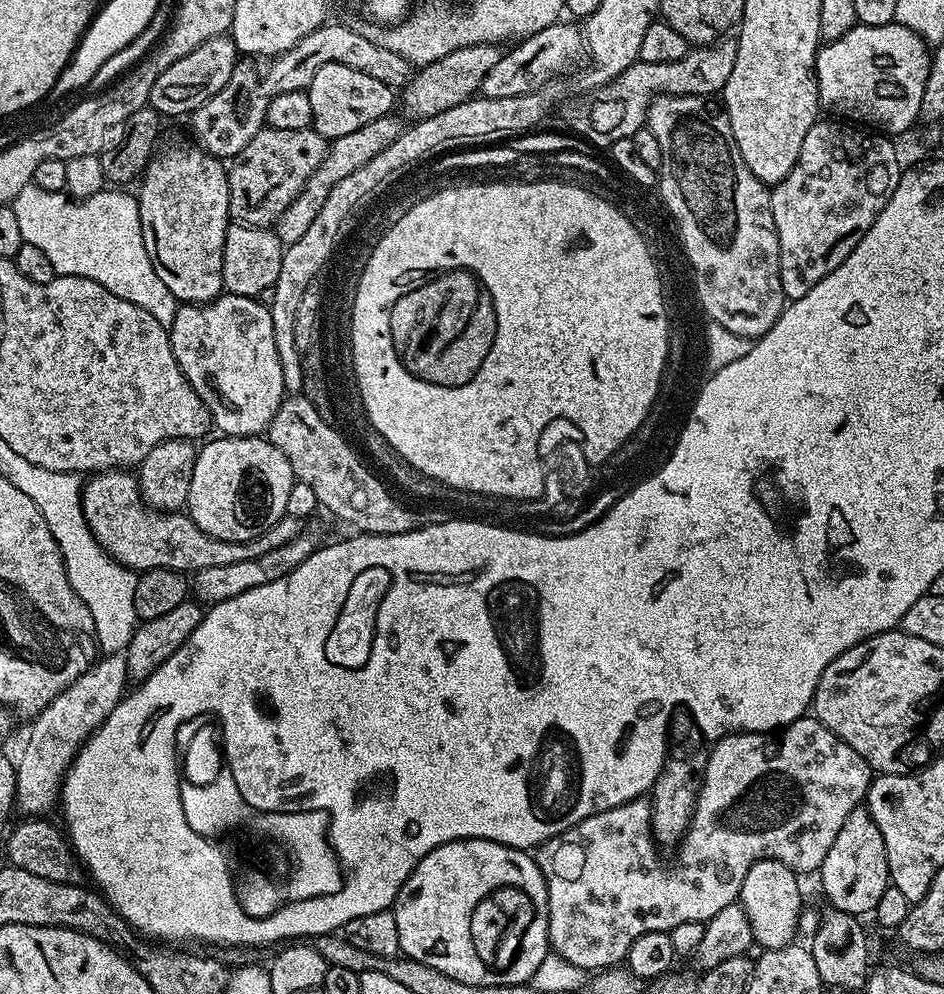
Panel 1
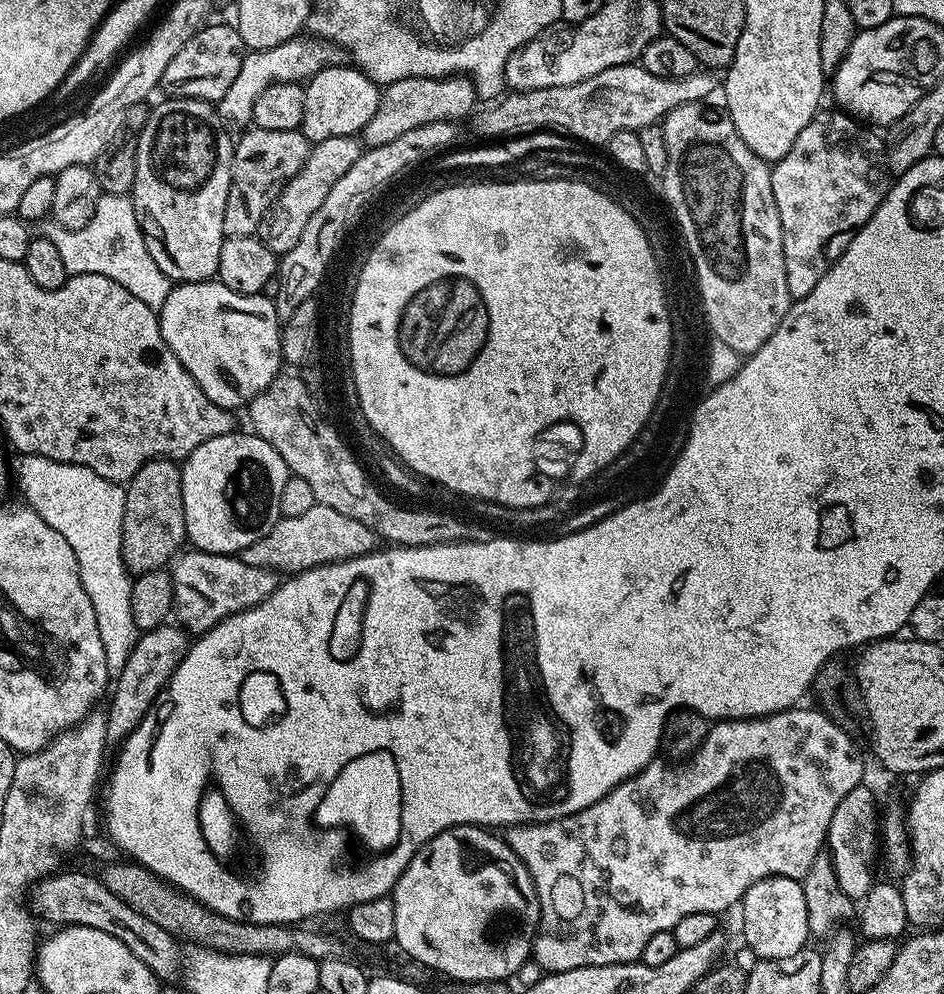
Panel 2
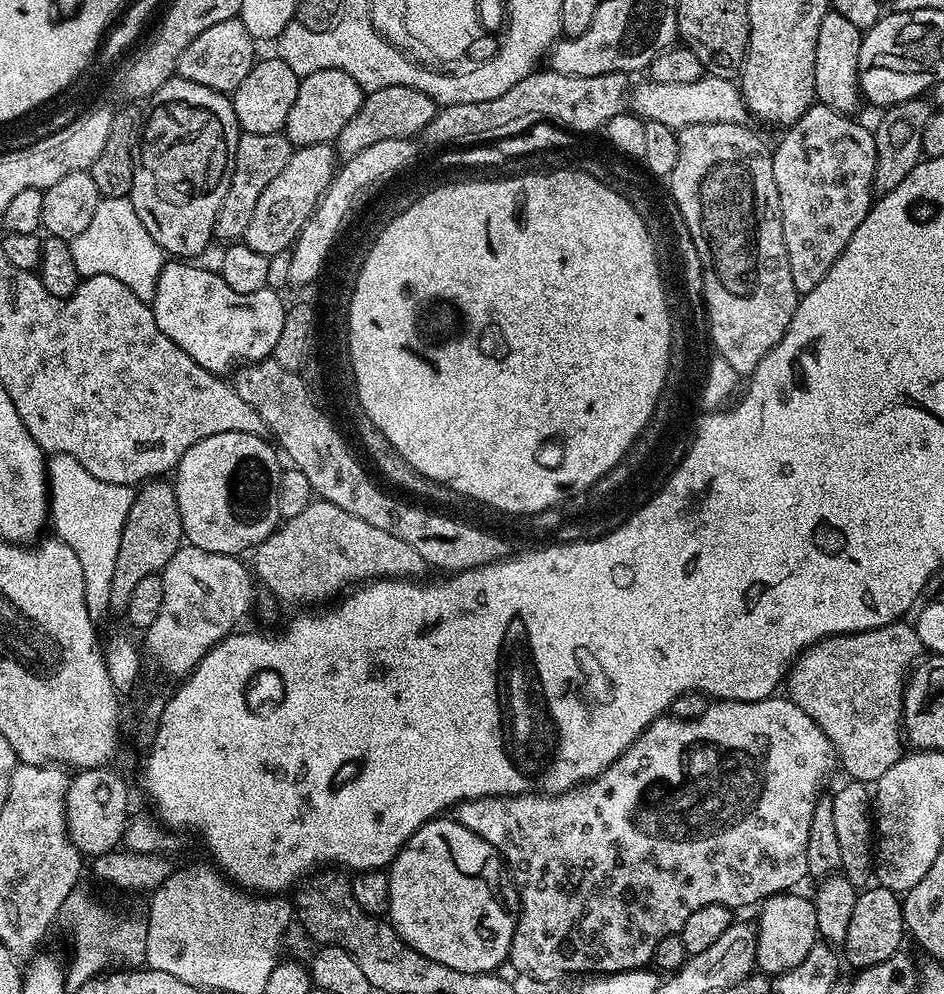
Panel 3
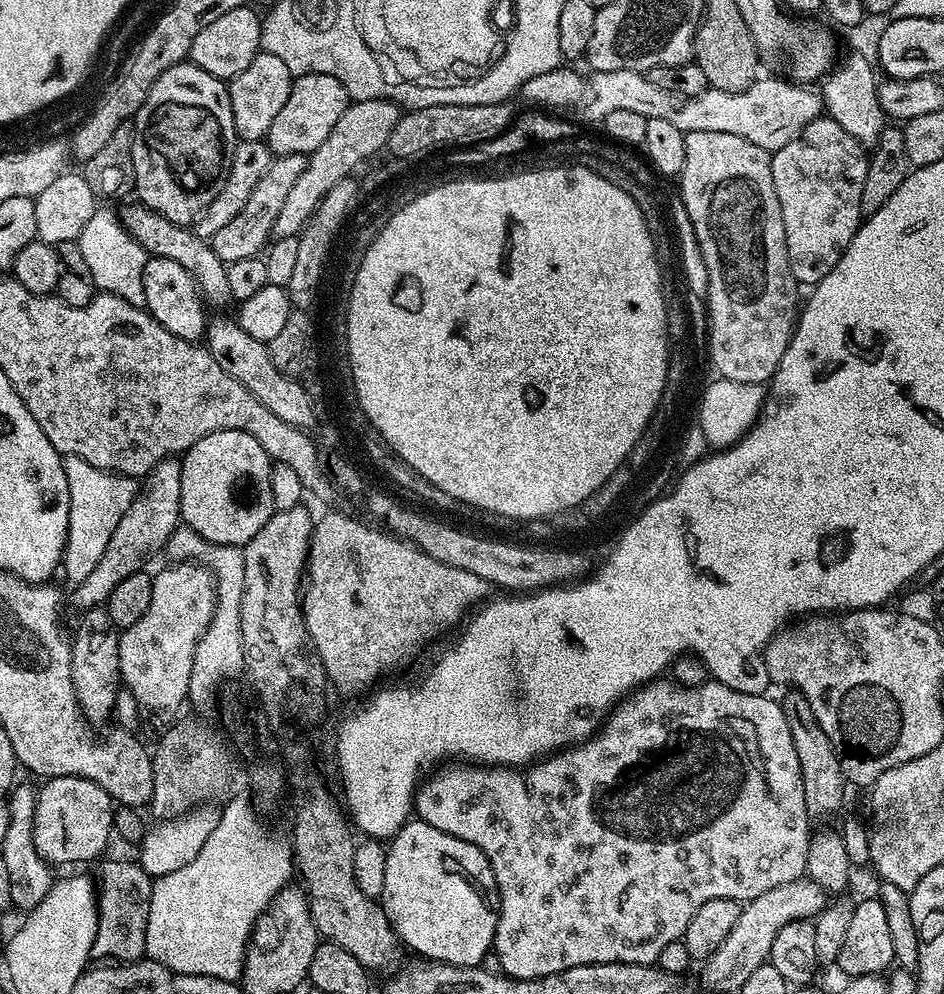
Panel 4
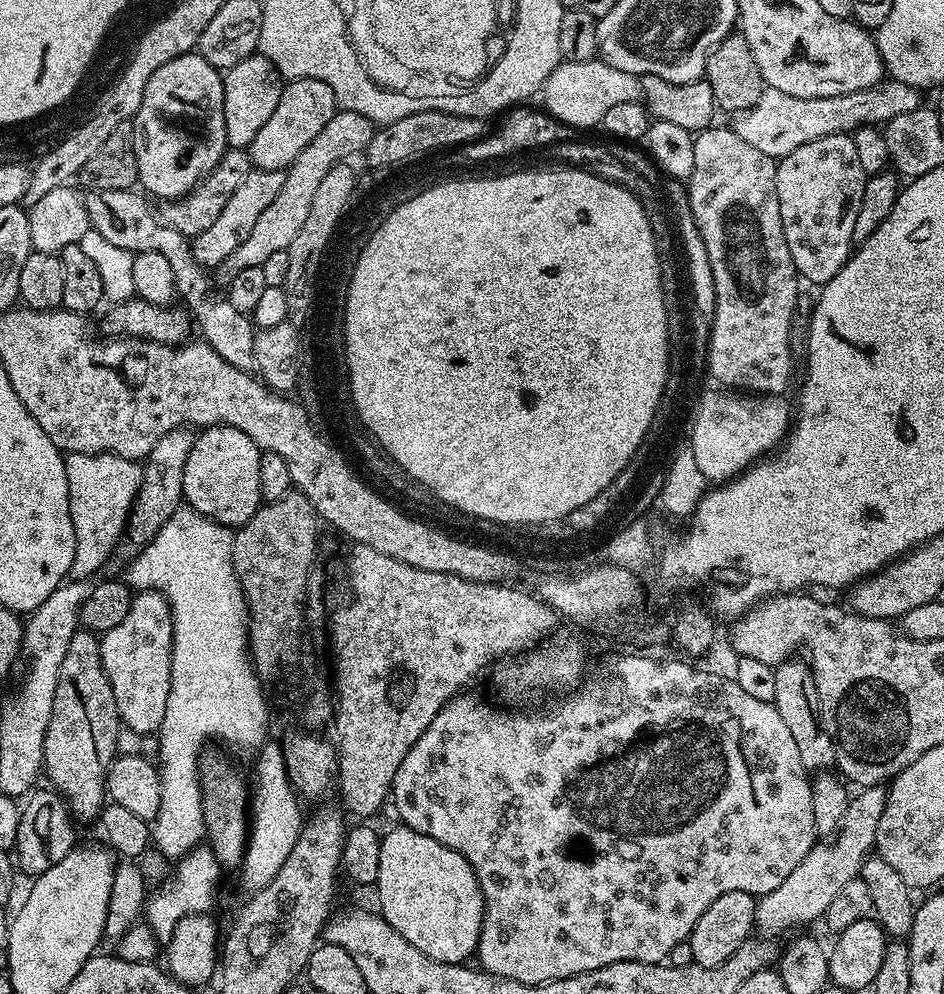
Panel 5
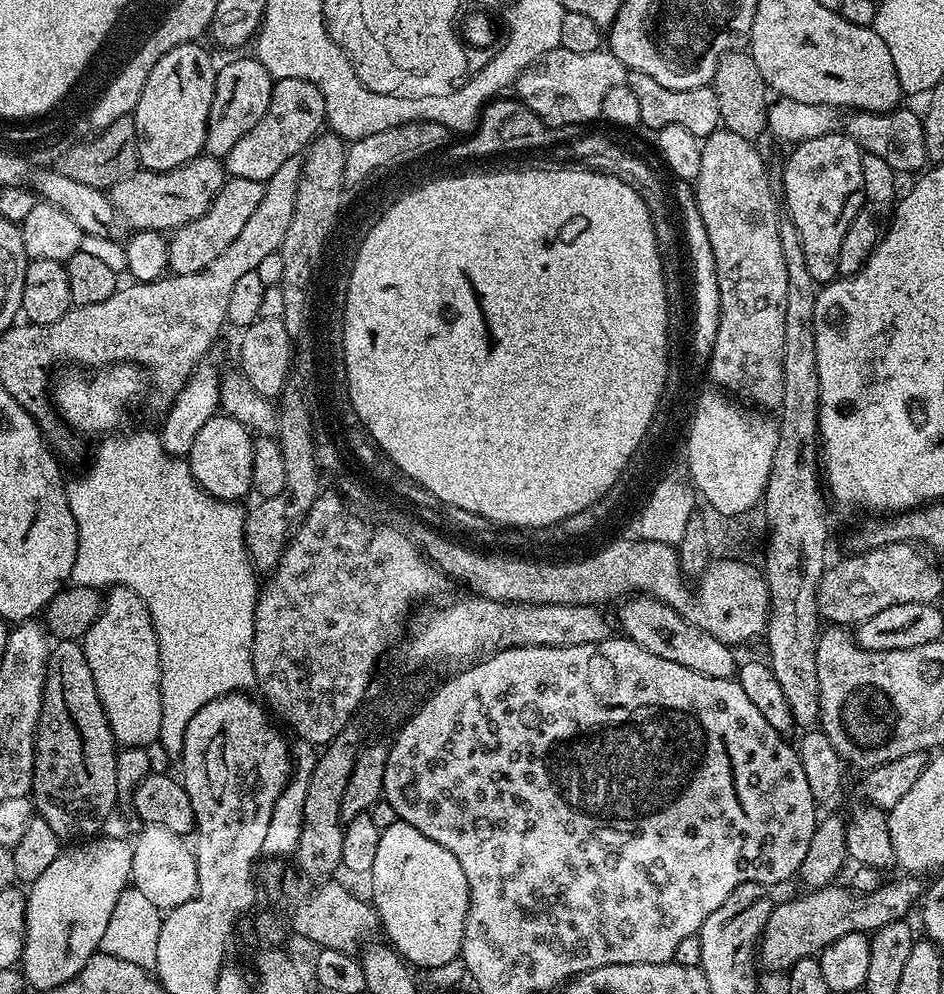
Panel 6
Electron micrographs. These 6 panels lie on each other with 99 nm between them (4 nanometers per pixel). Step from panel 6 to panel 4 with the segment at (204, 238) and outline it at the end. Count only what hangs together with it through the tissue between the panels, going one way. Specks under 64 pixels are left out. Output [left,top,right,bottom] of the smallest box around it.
[210,154,308,265]

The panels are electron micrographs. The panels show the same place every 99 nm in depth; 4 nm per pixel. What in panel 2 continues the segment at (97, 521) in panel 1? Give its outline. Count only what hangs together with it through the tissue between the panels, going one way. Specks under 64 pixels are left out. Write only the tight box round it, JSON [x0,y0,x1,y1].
[238,503,378,574]

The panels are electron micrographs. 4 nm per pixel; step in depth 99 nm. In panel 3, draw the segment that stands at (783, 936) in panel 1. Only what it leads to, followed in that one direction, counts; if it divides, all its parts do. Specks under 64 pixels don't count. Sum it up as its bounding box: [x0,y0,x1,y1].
[755,890,818,974]

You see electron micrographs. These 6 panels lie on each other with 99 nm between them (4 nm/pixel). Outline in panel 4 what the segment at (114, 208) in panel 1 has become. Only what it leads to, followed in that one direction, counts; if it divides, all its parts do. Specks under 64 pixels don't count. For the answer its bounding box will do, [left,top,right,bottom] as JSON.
[78,206,148,308]

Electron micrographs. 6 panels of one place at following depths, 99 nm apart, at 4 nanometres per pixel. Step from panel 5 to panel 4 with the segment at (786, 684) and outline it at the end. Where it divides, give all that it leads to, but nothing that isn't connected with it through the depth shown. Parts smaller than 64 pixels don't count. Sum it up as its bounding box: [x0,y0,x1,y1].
[782,691,846,821]

